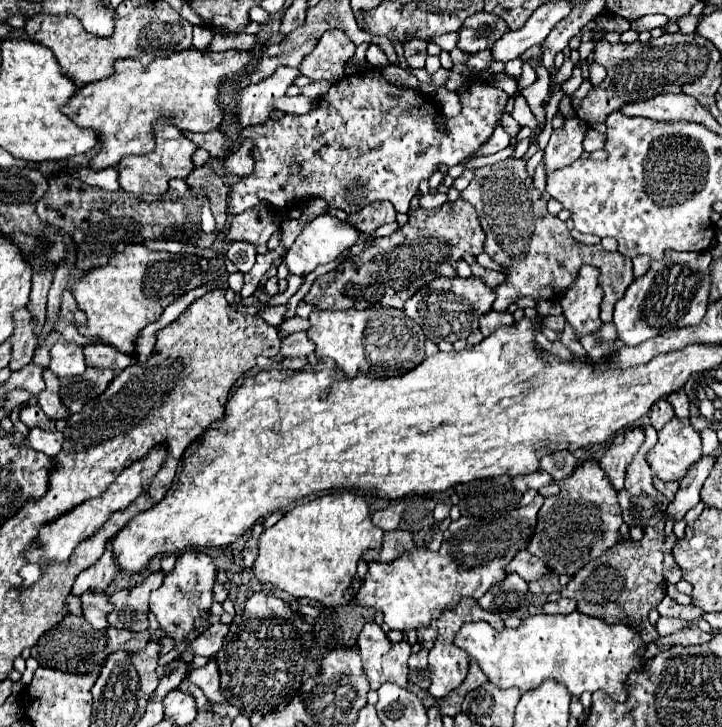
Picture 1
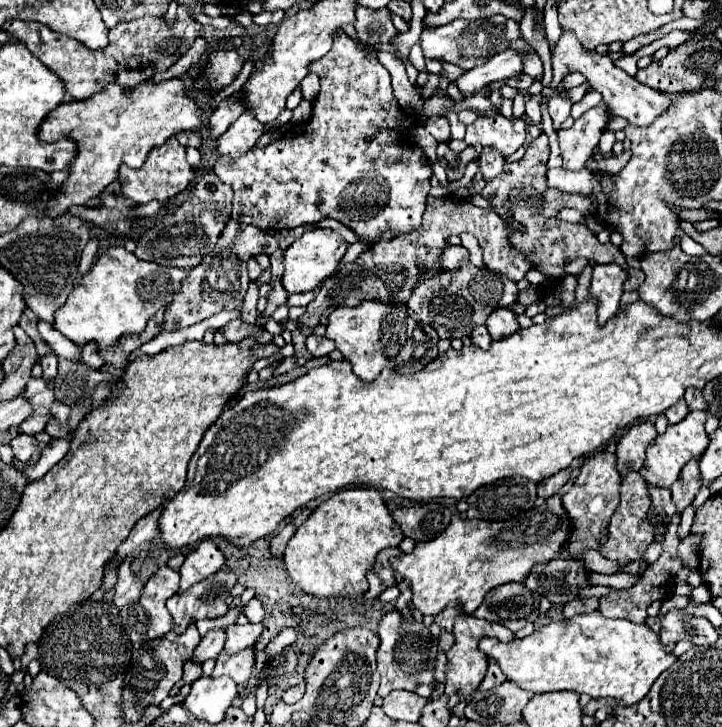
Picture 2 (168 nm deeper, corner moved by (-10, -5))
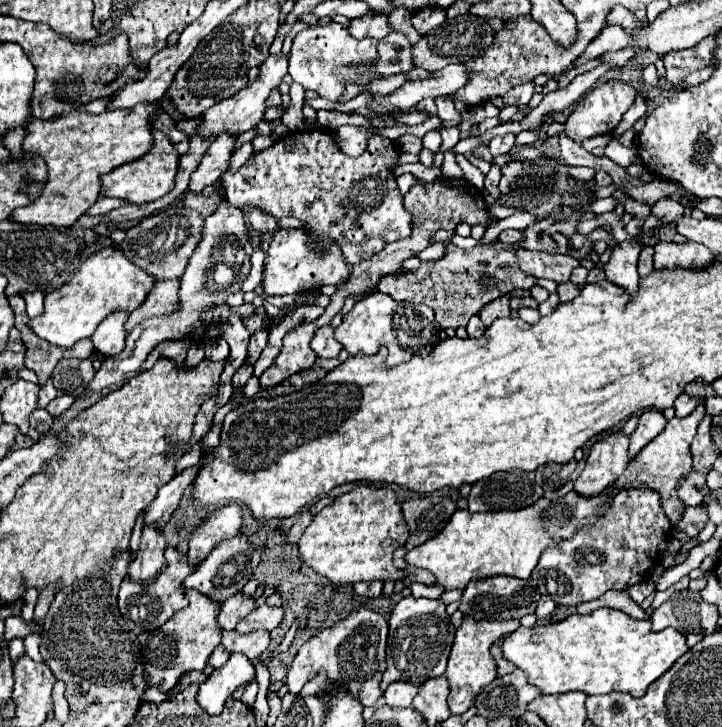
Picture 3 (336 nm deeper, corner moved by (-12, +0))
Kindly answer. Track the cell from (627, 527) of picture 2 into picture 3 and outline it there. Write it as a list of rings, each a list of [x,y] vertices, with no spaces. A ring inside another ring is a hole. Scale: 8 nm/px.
[[[648,487],[620,489],[608,511],[596,523],[576,533],[578,549],[572,541],[560,541],[554,549],[544,551],[536,571],[532,571],[532,579],[538,581],[538,591],[558,605],[570,607],[592,601],[610,589],[622,591],[646,579],[660,559],[658,545],[672,531],[664,509],[658,505],[660,497]]]

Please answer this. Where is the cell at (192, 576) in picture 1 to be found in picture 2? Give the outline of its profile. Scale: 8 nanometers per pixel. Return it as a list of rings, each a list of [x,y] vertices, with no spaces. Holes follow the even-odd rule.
[[[204,540],[202,544],[198,544],[196,550],[192,550],[182,568],[180,568],[180,594],[186,592],[188,588],[192,588],[198,580],[204,580],[206,576],[218,572],[220,568],[224,568],[224,556],[218,550],[218,546],[210,540]]]

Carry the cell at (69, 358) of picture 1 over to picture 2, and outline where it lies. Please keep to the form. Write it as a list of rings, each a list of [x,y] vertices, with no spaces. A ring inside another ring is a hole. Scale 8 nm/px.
[[[84,344],[80,350],[82,350],[82,358],[80,358],[80,360],[82,360],[86,366],[90,366],[90,368],[100,368],[100,366],[104,364],[104,362],[100,360],[100,356],[96,354],[96,350],[92,348],[92,344]]]

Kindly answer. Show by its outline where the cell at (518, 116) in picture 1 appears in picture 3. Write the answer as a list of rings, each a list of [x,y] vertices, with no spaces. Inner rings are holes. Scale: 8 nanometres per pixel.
[[[526,83],[526,85],[516,85],[512,87],[506,95],[504,95],[504,101],[508,105],[516,105],[520,109],[526,107],[526,103],[532,99],[534,95],[534,83]]]

